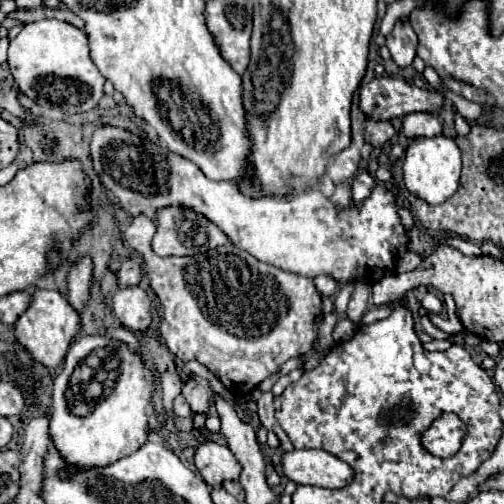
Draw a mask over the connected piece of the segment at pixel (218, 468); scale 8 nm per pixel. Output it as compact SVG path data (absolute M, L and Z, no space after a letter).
M205 442L195 452L195 466L209 486L219 486L225 480L239 480L241 464L227 446Z

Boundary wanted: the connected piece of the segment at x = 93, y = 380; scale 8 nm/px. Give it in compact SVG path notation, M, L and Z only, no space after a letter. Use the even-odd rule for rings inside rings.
M79 336L65 358L63 372L53 382L53 410L49 422L51 444L71 468L103 468L147 442L145 406L153 386L145 380L143 360L123 342L101 336ZM101 350L101 356L91 356Z

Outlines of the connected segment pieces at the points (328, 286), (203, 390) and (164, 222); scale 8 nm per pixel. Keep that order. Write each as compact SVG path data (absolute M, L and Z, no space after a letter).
M317 276L313 282L315 282L315 286L317 286L317 290L319 290L321 296L331 296L339 288L337 282L333 282L329 276Z
M189 378L183 384L183 396L187 400L187 404L191 406L191 410L195 414L205 414L209 408L209 400L213 396L211 386L207 384L207 380L197 380L197 378Z
M169 206L169 208L159 208L157 210L157 232L153 238L153 250L159 256L191 256L191 254L201 254L211 248L217 248L225 244L229 238L211 222L205 220L205 216L181 208L181 206Z

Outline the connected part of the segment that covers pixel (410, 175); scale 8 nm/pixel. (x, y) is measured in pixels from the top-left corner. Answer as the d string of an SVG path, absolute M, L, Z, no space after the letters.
M439 134L431 138L415 138L405 150L403 178L409 192L423 198L429 204L443 204L459 188L461 178L461 150L455 140Z

